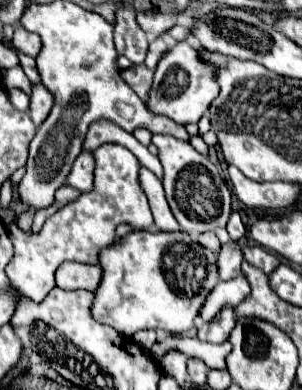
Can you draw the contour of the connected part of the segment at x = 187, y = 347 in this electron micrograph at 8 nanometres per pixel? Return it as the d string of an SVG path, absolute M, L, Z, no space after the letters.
M169 336L161 342L155 342L151 348L151 354L155 358L161 358L169 348L181 350L187 356L199 358L207 364L207 368L213 370L225 370L225 358L231 352L231 344L223 342L223 344L207 344L201 342L199 338L187 338L187 336Z

